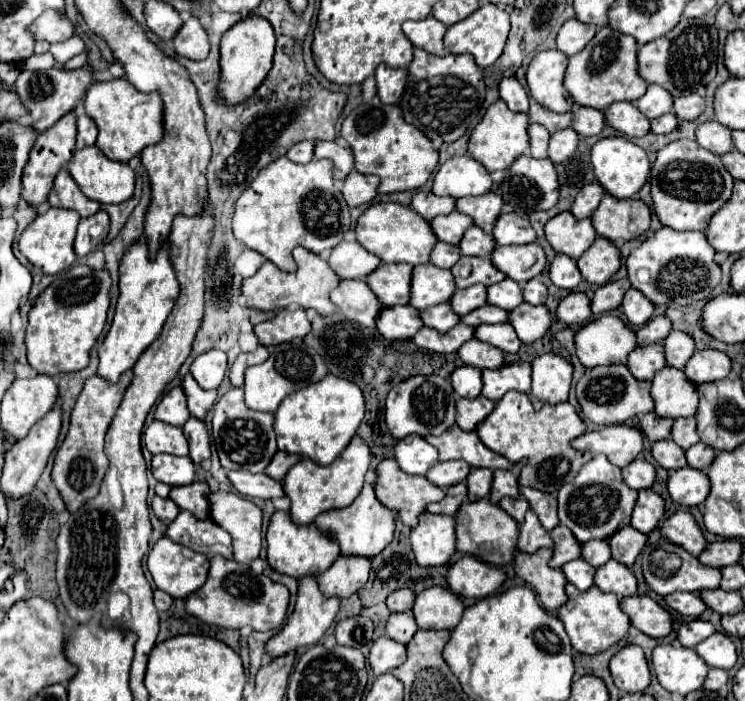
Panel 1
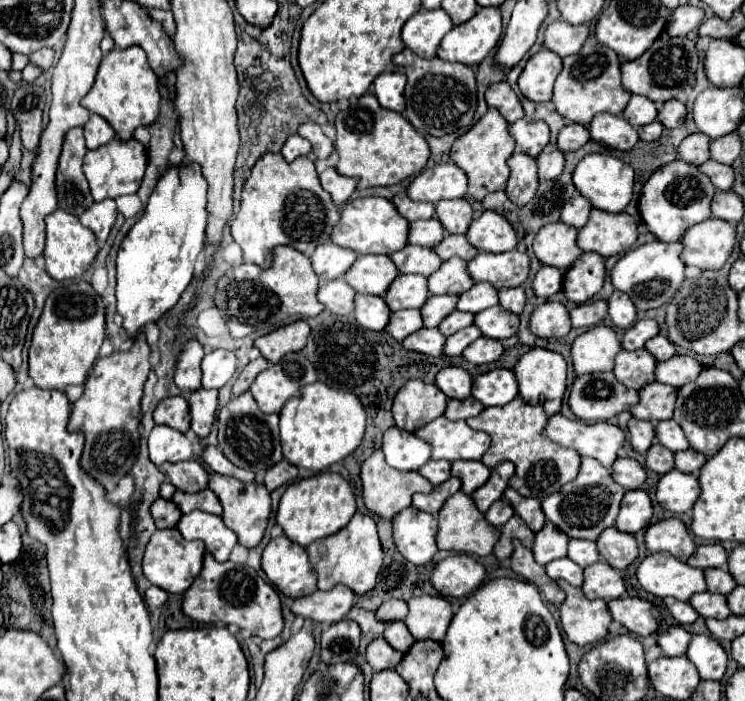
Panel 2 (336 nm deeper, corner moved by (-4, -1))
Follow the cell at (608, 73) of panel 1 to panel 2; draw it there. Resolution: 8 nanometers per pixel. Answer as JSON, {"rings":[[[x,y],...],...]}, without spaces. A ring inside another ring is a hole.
{"rings":[[[602,44],[584,46],[578,54],[564,58],[564,68],[556,78],[554,96],[552,96],[552,104],[556,106],[554,110],[562,118],[588,126],[590,120],[600,112],[622,114],[628,100],[630,100],[630,94],[620,84],[620,60],[616,52],[612,52],[610,48]]]}

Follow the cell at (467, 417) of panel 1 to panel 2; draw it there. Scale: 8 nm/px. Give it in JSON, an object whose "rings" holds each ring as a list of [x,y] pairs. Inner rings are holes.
{"rings":[[[464,398],[464,400],[448,400],[444,416],[450,420],[466,420],[470,416],[478,416],[484,410],[484,406],[476,398]]]}

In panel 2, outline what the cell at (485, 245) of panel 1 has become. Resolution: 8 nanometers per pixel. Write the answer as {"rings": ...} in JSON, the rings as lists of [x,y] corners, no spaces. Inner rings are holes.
{"rings":[[[462,234],[446,236],[438,246],[434,246],[434,252],[436,252],[442,260],[448,260],[448,258],[452,258],[452,256],[458,256],[458,258],[462,258],[462,260],[466,260],[466,262],[472,260],[472,258],[478,254],[478,250],[472,248]]]}

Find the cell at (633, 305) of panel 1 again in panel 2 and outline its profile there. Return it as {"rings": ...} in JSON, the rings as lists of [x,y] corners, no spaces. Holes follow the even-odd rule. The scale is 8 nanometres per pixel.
{"rings":[[[614,292],[608,300],[608,316],[614,326],[618,328],[630,328],[636,322],[636,308],[624,292]]]}

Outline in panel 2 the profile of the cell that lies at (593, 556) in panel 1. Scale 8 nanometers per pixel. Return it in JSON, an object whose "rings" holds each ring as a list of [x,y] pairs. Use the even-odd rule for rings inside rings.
{"rings":[[[570,540],[568,542],[568,558],[572,558],[576,564],[580,564],[580,568],[586,568],[600,560],[596,544],[586,542],[586,540]]]}

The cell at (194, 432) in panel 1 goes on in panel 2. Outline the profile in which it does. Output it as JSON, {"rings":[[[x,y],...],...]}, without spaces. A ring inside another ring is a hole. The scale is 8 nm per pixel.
{"rings":[[[206,388],[192,390],[188,404],[190,404],[190,416],[192,416],[192,430],[200,438],[208,436],[218,410],[218,392],[206,390]]]}

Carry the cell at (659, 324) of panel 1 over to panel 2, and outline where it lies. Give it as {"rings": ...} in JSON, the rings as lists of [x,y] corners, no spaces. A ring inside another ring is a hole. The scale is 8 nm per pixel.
{"rings":[[[638,320],[632,328],[628,328],[620,340],[624,350],[638,350],[644,348],[646,340],[658,334],[656,320]]]}

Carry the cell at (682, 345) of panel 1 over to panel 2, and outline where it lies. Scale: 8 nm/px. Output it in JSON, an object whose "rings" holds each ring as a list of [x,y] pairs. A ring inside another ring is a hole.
{"rings":[[[654,336],[652,340],[648,340],[648,344],[646,344],[646,350],[658,360],[658,362],[662,362],[662,360],[668,360],[670,356],[674,356],[676,354],[676,350],[674,350],[674,344],[668,340],[668,338],[664,338],[664,336]]]}

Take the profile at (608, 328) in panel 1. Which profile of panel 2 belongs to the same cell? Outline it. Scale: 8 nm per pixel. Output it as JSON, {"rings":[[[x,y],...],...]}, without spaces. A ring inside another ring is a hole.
{"rings":[[[596,326],[576,336],[572,344],[572,364],[576,376],[600,370],[612,370],[616,354],[622,350],[616,332],[608,326]]]}

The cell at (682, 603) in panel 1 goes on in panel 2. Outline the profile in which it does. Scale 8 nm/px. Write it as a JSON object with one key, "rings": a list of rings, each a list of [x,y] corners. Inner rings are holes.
{"rings":[[[664,598],[664,604],[668,606],[670,614],[678,624],[692,624],[698,618],[696,610],[688,602],[680,602],[676,598]]]}

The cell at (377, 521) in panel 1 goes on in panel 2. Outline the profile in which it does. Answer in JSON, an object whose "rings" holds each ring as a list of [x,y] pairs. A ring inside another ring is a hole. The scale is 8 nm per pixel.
{"rings":[[[356,514],[348,526],[344,526],[336,536],[316,540],[306,546],[306,554],[318,578],[318,590],[332,590],[338,584],[348,586],[356,596],[370,592],[376,584],[376,576],[382,566],[382,546],[378,540],[376,524],[370,516]]]}

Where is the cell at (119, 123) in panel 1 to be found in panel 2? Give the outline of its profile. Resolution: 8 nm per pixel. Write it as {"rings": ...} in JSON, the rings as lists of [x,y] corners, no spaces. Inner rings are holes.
{"rings":[[[132,46],[126,50],[118,50],[118,48],[110,50],[102,58],[94,86],[82,98],[82,106],[108,120],[120,140],[130,140],[132,130],[138,126],[154,124],[160,112],[160,102],[162,96],[158,88],[158,78],[152,72],[146,54],[142,52],[140,46]]]}

